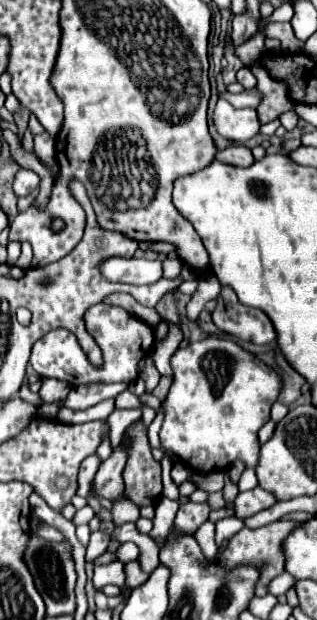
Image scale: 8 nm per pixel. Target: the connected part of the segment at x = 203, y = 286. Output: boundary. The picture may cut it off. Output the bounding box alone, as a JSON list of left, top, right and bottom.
[188,275,220,319]

